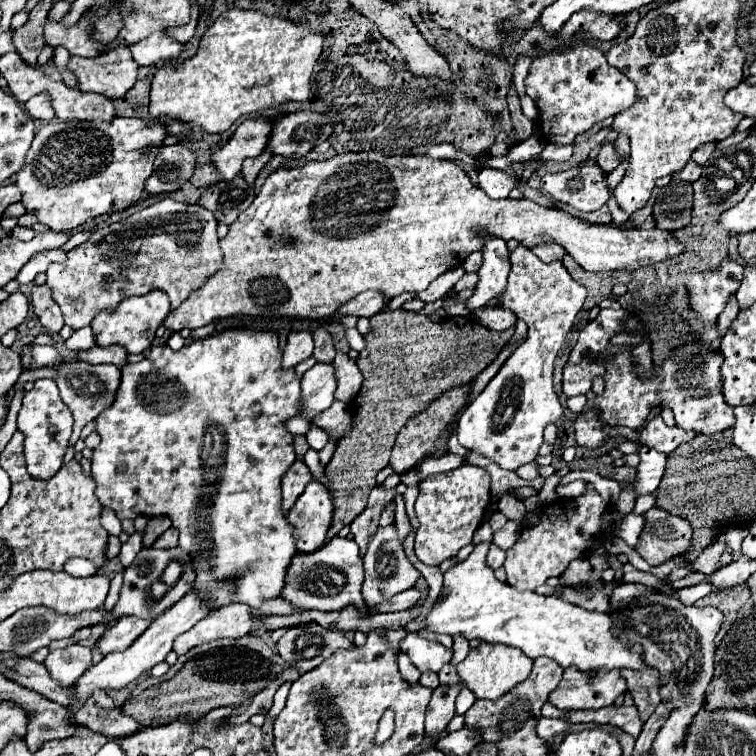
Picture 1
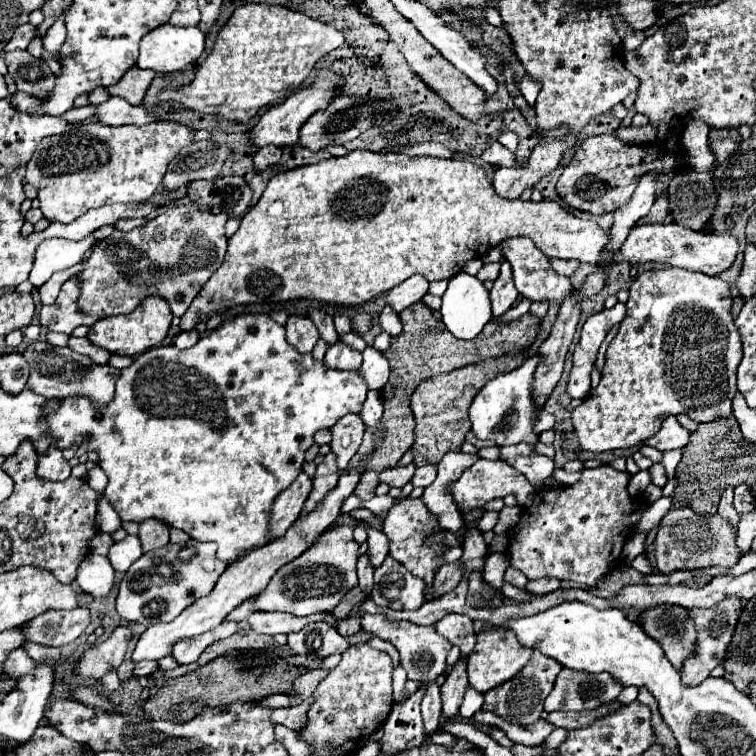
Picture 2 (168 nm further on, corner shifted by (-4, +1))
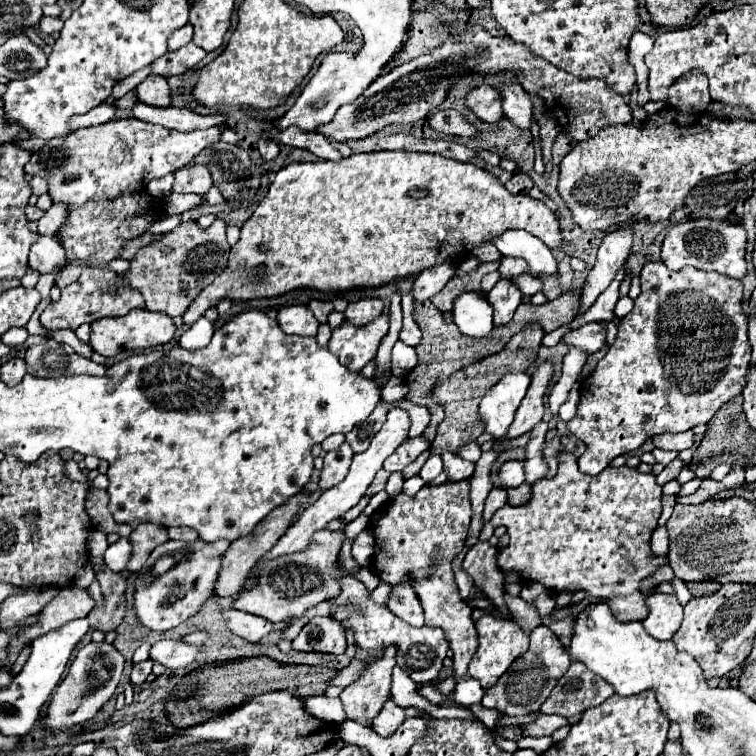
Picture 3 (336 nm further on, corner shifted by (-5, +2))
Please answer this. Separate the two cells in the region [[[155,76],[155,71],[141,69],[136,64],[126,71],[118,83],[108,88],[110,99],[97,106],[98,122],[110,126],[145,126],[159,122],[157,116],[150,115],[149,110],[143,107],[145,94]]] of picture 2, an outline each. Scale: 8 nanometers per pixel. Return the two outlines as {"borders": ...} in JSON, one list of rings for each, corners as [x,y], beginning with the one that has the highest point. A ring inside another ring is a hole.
{"borders":[[[[135,64],[118,83],[110,85],[108,93],[127,100],[130,105],[141,106],[155,76],[155,71],[141,69]]],[[[110,96],[109,100],[97,106],[96,116],[98,122],[110,126],[145,126],[160,121],[157,116],[150,115],[149,110],[143,105],[130,105],[127,100],[115,96]]]]}

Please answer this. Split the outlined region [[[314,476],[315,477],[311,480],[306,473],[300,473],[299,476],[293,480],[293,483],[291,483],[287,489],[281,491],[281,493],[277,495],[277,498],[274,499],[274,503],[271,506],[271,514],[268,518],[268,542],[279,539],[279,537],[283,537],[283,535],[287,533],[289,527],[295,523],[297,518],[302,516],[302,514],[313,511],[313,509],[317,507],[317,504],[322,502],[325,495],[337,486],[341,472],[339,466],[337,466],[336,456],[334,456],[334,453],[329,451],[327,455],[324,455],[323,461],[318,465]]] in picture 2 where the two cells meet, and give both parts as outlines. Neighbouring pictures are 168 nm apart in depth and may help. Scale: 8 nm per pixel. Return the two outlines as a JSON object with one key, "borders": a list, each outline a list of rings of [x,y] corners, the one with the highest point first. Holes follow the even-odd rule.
{"borders":[[[[329,451],[327,455],[324,455],[323,461],[318,465],[317,470],[312,479],[312,490],[305,500],[305,504],[301,511],[301,514],[309,513],[313,511],[317,504],[322,502],[325,495],[329,493],[339,482],[339,476],[341,472],[339,466],[337,466],[336,456]]],[[[302,472],[287,489],[277,495],[268,518],[268,542],[283,537],[295,520],[302,516],[301,511],[311,490],[312,480]]]]}

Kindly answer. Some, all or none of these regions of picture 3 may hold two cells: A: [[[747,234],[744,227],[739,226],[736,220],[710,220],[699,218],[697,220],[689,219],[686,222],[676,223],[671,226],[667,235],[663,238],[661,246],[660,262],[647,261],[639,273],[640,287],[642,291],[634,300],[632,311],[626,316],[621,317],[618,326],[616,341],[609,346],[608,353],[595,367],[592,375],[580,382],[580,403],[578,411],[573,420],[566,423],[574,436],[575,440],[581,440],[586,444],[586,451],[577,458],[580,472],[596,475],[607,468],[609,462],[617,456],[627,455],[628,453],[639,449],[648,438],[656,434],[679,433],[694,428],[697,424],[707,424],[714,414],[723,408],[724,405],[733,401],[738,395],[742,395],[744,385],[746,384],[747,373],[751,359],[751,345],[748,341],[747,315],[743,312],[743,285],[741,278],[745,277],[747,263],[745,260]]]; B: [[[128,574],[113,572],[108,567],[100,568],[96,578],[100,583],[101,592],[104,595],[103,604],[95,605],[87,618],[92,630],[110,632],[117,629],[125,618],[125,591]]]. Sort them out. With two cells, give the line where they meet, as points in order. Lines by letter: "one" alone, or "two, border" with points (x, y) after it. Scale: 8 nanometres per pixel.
A: two, border (660, 261), (669, 269), (691, 265), (740, 279)
B: one

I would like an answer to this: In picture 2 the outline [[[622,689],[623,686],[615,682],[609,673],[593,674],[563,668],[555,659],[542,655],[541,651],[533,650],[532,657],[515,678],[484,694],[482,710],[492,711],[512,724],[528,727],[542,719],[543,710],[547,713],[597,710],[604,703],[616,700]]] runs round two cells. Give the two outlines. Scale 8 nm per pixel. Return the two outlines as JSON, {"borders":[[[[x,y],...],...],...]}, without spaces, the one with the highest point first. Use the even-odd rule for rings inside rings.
{"borders":[[[[533,650],[532,657],[529,658],[521,672],[515,675],[515,678],[509,679],[509,682],[502,683],[501,686],[484,694],[484,706],[482,710],[492,711],[508,722],[518,726],[528,727],[537,720],[542,719],[541,714],[544,710],[544,702],[551,690],[553,690],[558,673],[564,669],[558,661],[542,655],[541,651]]],[[[569,668],[558,673],[553,690],[544,702],[544,711],[597,710],[604,703],[616,700],[623,686],[609,673],[587,673]]]]}

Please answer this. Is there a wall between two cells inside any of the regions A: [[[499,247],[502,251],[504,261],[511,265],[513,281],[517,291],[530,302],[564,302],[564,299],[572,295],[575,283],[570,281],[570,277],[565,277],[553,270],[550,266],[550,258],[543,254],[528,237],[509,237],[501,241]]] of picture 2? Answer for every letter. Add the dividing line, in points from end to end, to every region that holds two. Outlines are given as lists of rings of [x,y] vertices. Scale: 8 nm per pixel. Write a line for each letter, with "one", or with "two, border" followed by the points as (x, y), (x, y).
A: one

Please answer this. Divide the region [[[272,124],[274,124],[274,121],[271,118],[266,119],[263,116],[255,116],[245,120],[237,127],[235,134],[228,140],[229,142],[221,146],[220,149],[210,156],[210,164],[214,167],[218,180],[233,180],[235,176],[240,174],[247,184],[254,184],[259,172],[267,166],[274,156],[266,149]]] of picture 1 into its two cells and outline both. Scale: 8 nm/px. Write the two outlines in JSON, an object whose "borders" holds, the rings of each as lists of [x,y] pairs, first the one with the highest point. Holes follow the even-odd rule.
{"borders":[[[[255,116],[237,127],[229,142],[210,156],[218,180],[233,180],[241,172],[244,160],[259,156],[266,150],[272,124],[271,118]]],[[[266,149],[261,155],[244,160],[239,174],[242,175],[247,184],[254,184],[259,172],[267,166],[273,156],[274,154]]]]}

